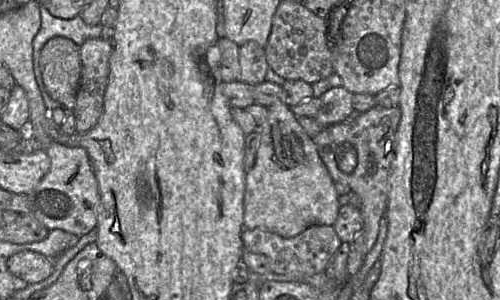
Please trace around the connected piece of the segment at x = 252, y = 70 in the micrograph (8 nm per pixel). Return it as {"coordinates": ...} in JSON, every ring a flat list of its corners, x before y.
{"coordinates":[[254,41,245,43,239,49,239,62,241,68,239,81,249,85,257,85,265,81,269,68,265,47]]}

